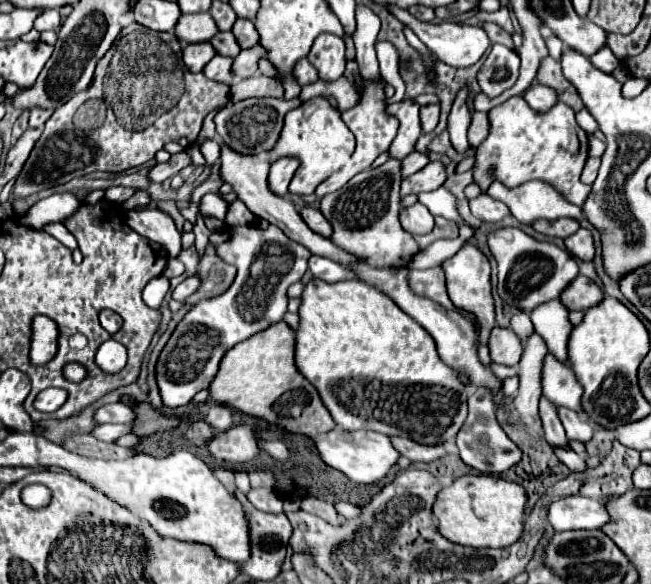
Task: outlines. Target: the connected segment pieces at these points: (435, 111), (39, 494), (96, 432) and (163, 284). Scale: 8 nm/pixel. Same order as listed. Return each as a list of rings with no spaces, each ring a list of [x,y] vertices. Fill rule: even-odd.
[[[429,104],[429,106],[421,106],[419,110],[419,118],[421,118],[421,128],[423,132],[433,132],[437,122],[439,122],[439,104]]]
[[[29,484],[21,490],[21,500],[25,502],[25,506],[31,506],[31,510],[39,510],[49,506],[51,492],[43,484]]]
[[[97,424],[91,430],[91,436],[95,436],[97,440],[103,440],[103,442],[113,442],[115,438],[129,434],[129,432],[131,432],[131,426],[127,426],[127,424]]]
[[[165,276],[153,278],[153,280],[145,286],[145,290],[143,290],[143,300],[145,300],[145,304],[147,304],[149,308],[159,308],[161,302],[163,302],[163,298],[165,298],[165,294],[167,294],[167,290],[169,290],[169,280],[167,280]]]

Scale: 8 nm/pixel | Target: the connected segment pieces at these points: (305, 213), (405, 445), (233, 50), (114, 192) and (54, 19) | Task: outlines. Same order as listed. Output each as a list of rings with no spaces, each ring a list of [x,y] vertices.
[[[303,206],[301,210],[299,210],[299,214],[301,214],[301,218],[305,220],[305,224],[313,230],[313,232],[317,232],[317,234],[321,234],[321,236],[331,236],[331,224],[323,218],[323,214],[319,212],[319,210],[315,210],[315,208],[311,208],[311,206]]]
[[[391,436],[391,442],[393,442],[393,448],[399,450],[399,454],[409,458],[411,462],[431,462],[445,454],[445,448],[441,444],[423,446],[423,444],[413,442],[411,438],[399,438],[399,436]]]
[[[217,32],[217,34],[209,40],[209,44],[217,50],[217,54],[229,56],[229,58],[235,58],[237,52],[241,50],[239,44],[235,42],[235,36],[229,34],[229,32]]]
[[[115,186],[115,188],[109,188],[105,192],[105,198],[113,204],[123,204],[125,200],[129,200],[133,194],[137,192],[137,188],[121,188],[121,186]]]
[[[49,8],[49,10],[43,10],[35,22],[35,28],[39,32],[43,30],[57,30],[59,28],[59,10],[55,8]]]

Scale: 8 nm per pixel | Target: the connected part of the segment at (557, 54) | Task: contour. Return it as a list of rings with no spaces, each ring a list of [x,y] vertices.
[[[551,34],[551,36],[547,38],[547,48],[549,48],[549,56],[553,56],[557,62],[561,62],[561,54],[563,54],[563,44],[561,44],[561,40]]]

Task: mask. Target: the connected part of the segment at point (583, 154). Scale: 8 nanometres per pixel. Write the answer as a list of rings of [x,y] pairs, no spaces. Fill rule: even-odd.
[[[513,96],[497,108],[489,110],[489,136],[475,148],[473,180],[479,184],[481,192],[489,188],[493,178],[489,178],[489,168],[495,168],[495,176],[503,186],[517,188],[531,180],[549,182],[565,200],[575,206],[583,206],[591,186],[579,180],[583,164],[587,160],[587,134],[579,130],[575,122],[573,108],[565,104],[553,106],[545,114],[537,114],[521,98]]]

